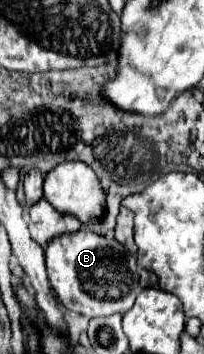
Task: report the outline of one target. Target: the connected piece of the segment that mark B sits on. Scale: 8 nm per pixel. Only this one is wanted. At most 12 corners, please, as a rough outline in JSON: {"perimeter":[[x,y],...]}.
{"perimeter":[[85,229],[45,245],[51,289],[85,317],[125,313],[137,257]]}

